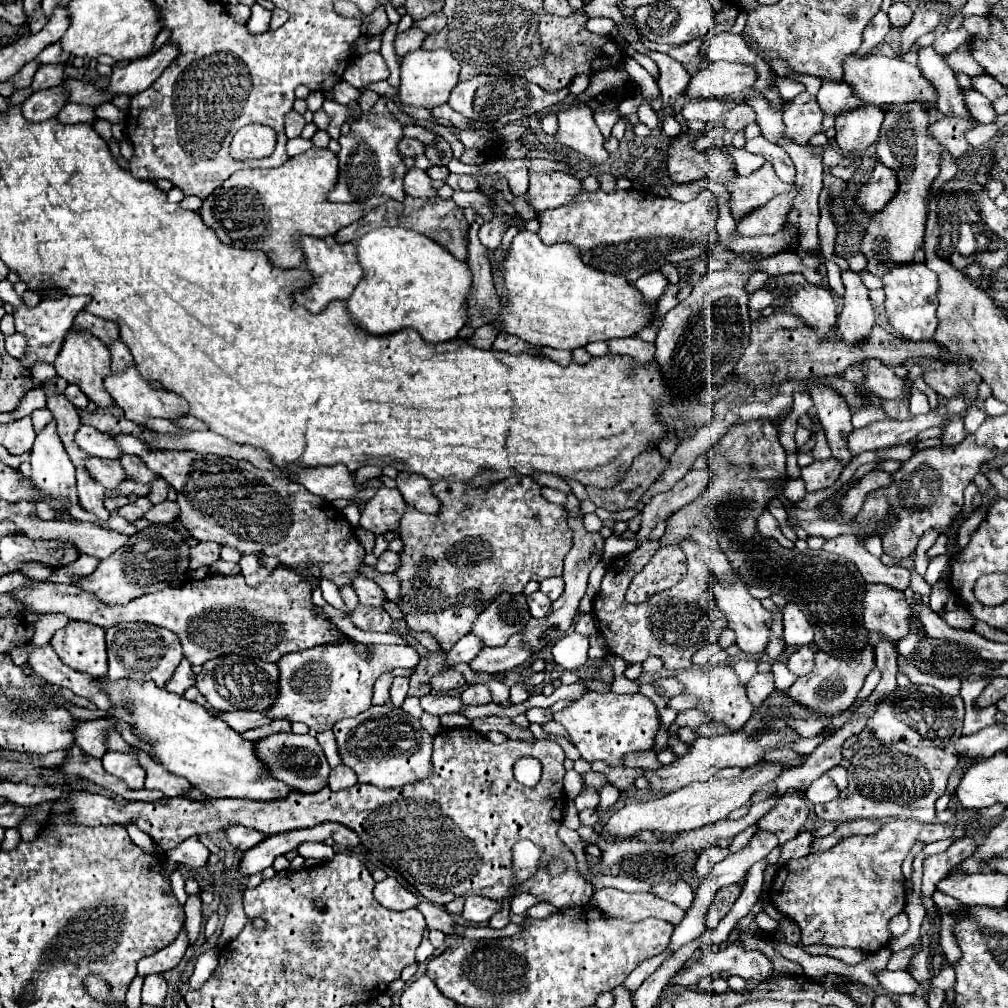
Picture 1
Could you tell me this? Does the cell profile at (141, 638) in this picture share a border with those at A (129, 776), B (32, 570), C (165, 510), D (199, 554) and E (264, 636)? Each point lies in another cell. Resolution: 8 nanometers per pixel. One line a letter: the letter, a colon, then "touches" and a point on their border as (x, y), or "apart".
A: apart
B: apart
C: apart
D: apart
E: touches (155, 626)

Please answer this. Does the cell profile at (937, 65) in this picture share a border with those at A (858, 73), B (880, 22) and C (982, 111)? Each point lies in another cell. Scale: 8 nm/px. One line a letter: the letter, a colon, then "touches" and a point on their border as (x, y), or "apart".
A: touches (929, 82)
B: apart
C: touches (964, 102)

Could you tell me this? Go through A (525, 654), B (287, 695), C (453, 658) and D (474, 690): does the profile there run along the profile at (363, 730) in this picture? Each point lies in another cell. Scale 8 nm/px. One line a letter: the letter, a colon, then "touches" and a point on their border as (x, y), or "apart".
A: apart
B: touches (351, 716)
C: apart
D: apart

